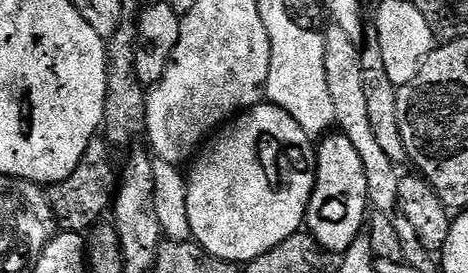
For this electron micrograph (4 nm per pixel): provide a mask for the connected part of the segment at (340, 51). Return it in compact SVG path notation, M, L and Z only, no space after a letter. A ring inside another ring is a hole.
M330 23L328 27L323 32L325 65L327 66L327 90L331 94L331 102L335 105L336 127L340 135L346 136L351 146L355 146L355 151L363 160L370 207L394 219L399 212L397 202L401 174L398 165L393 164L387 154L383 154L383 149L375 139L371 122L367 118L367 102L363 98L363 70L359 70L361 48L355 42L351 42L351 38L347 38L347 34L339 30L337 24Z

